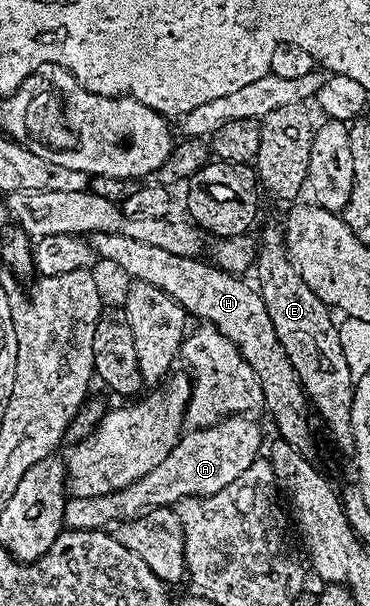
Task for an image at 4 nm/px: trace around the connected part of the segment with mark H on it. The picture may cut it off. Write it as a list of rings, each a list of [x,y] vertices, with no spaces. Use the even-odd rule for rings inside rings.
[[[94,231],[89,241],[98,259],[108,259],[120,265],[131,280],[148,285],[156,285],[156,289],[164,289],[168,297],[172,297],[184,308],[187,316],[214,326],[243,355],[248,364],[255,370],[263,390],[265,410],[270,410],[274,418],[277,434],[288,445],[296,445],[302,452],[313,452],[314,427],[310,424],[312,408],[306,398],[298,375],[292,369],[292,361],[288,361],[288,353],[284,353],[284,345],[280,345],[280,337],[276,337],[276,329],[272,329],[272,317],[268,317],[268,309],[264,309],[261,291],[245,283],[245,278],[229,271],[223,271],[213,262],[205,263],[202,257],[177,255],[168,253],[168,249],[159,249],[157,245],[148,245],[145,241],[136,241],[136,237],[116,233],[100,233]]]

